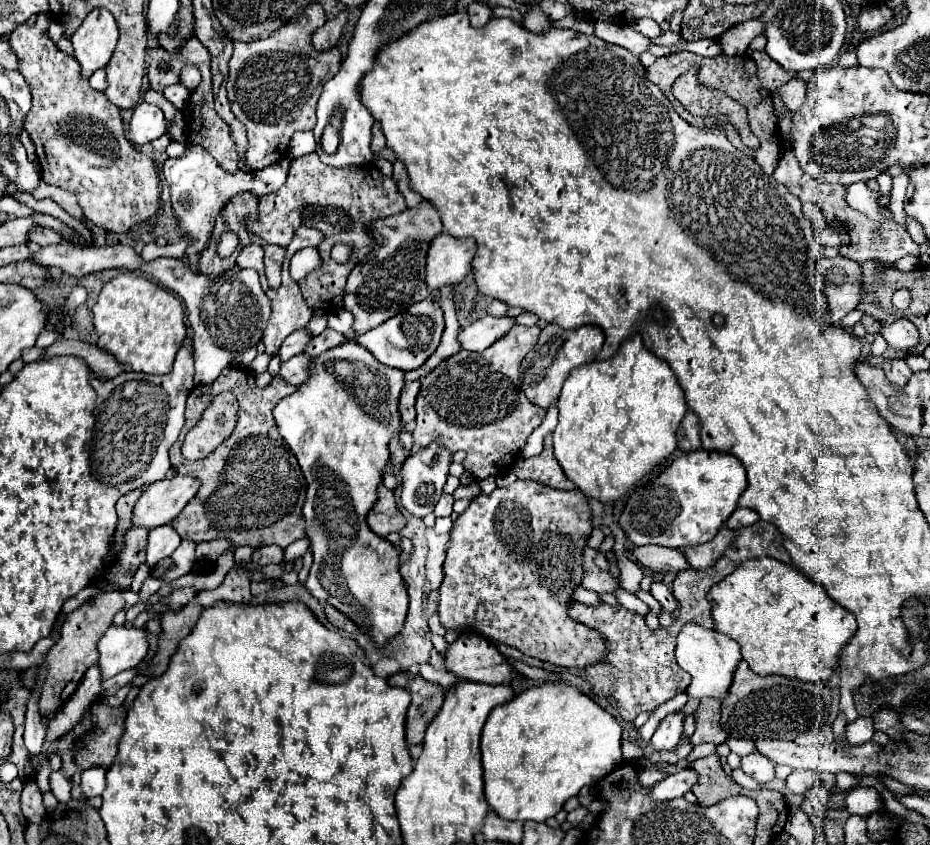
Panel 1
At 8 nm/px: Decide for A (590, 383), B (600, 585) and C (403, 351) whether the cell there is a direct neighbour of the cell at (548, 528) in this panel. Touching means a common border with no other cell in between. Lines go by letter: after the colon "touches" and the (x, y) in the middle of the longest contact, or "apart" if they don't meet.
A: touches (580, 491)
B: touches (582, 566)
C: apart

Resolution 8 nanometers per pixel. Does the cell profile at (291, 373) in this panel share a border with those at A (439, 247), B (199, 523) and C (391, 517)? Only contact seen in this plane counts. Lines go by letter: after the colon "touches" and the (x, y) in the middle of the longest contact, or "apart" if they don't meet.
A: apart
B: touches (285, 381)
C: apart

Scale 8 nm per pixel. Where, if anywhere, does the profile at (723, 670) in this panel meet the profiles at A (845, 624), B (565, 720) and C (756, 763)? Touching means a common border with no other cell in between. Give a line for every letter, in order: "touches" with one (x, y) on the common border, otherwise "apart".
A: touches (730, 638)
B: apart
C: apart

